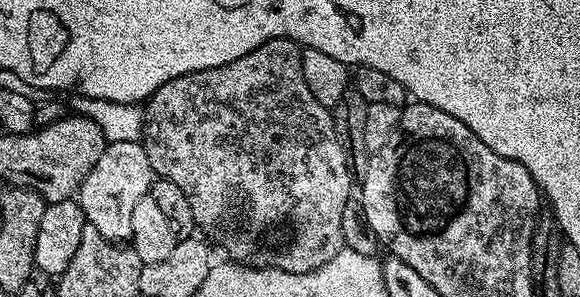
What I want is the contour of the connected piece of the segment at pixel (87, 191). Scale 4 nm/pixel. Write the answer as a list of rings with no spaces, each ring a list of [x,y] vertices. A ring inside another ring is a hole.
[[[118,141],[108,143],[102,157],[98,157],[98,165],[90,169],[90,173],[82,181],[78,192],[78,202],[84,210],[86,223],[98,229],[103,237],[115,241],[131,240],[130,229],[134,208],[142,197],[152,190],[154,176],[150,157],[146,157],[146,149],[140,141]]]

